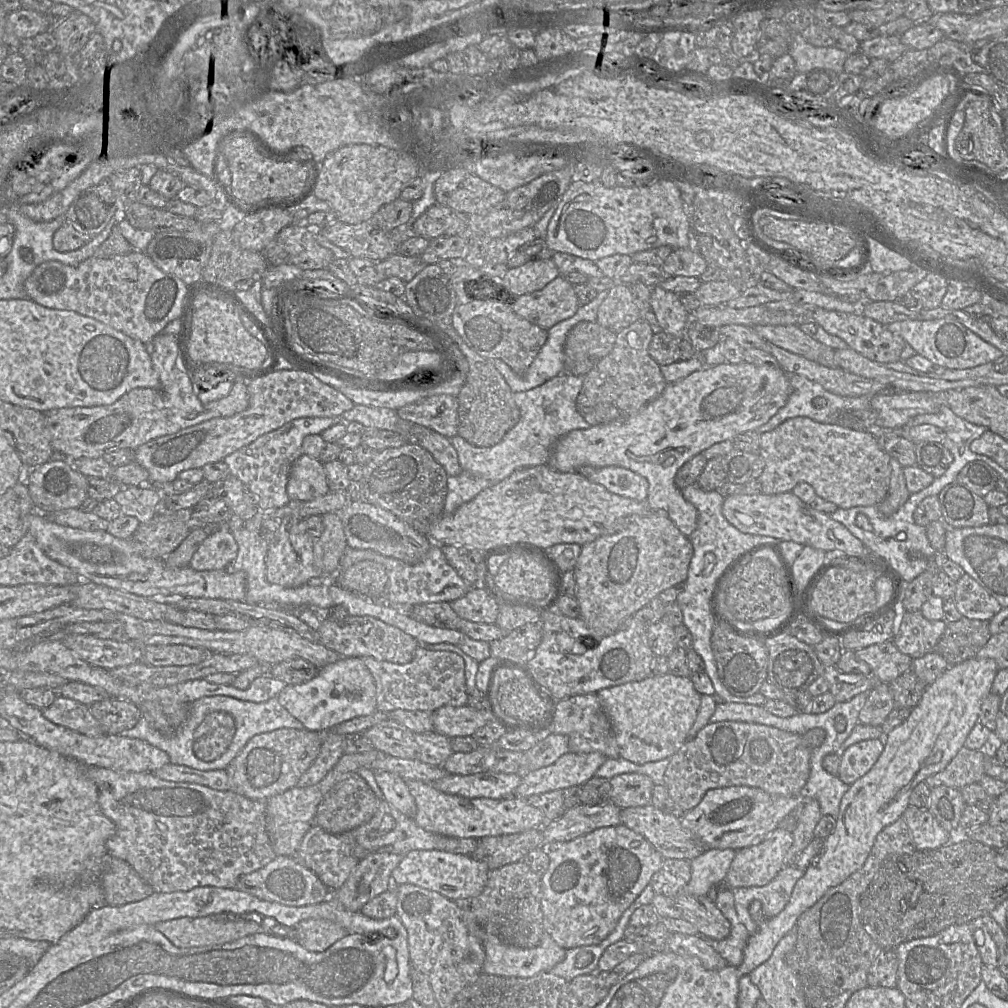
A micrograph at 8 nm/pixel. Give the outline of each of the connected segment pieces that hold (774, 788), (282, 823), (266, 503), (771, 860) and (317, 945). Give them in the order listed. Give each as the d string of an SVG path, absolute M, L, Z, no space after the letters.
M709 723L670 757L663 782L685 812L696 807L708 790L716 788L750 786L769 794L796 796L809 778L811 753L825 737L821 728L797 734L758 723Z
M376 749L364 753L343 754L337 764L318 783L307 787L294 787L270 798L266 802L266 830L276 857L295 855L303 837L315 824L319 804L344 774L356 772L360 768L370 768L377 758L383 758L384 756L386 756L385 753Z
M304 417L292 420L277 430L264 434L249 445L226 456L230 474L239 479L257 498L260 510L270 514L290 502L287 483L293 463L302 455L302 442L307 435L320 434L341 422L340 417Z
M778 826L766 839L760 843L737 850L724 880L725 886L731 890L736 888L766 886L783 869L784 858L792 844L792 832L782 826Z
M310 918L296 924L295 940L312 952L323 952L349 932L341 925L327 920Z

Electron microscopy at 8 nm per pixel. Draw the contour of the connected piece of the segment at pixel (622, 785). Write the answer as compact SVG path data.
M624 773L609 779L609 801L620 809L651 804L652 780L639 773Z

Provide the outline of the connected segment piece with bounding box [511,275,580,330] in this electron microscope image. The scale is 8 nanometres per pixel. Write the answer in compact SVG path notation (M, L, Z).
M561 275L543 289L518 296L511 302L517 315L545 330L572 317L579 306L573 285Z

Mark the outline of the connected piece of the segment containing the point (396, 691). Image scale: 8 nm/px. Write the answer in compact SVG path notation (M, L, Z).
M419 645L413 659L406 664L380 661L368 656L361 659L375 681L377 711L390 713L403 709L432 714L443 706L467 705L465 662L453 652L431 651Z

